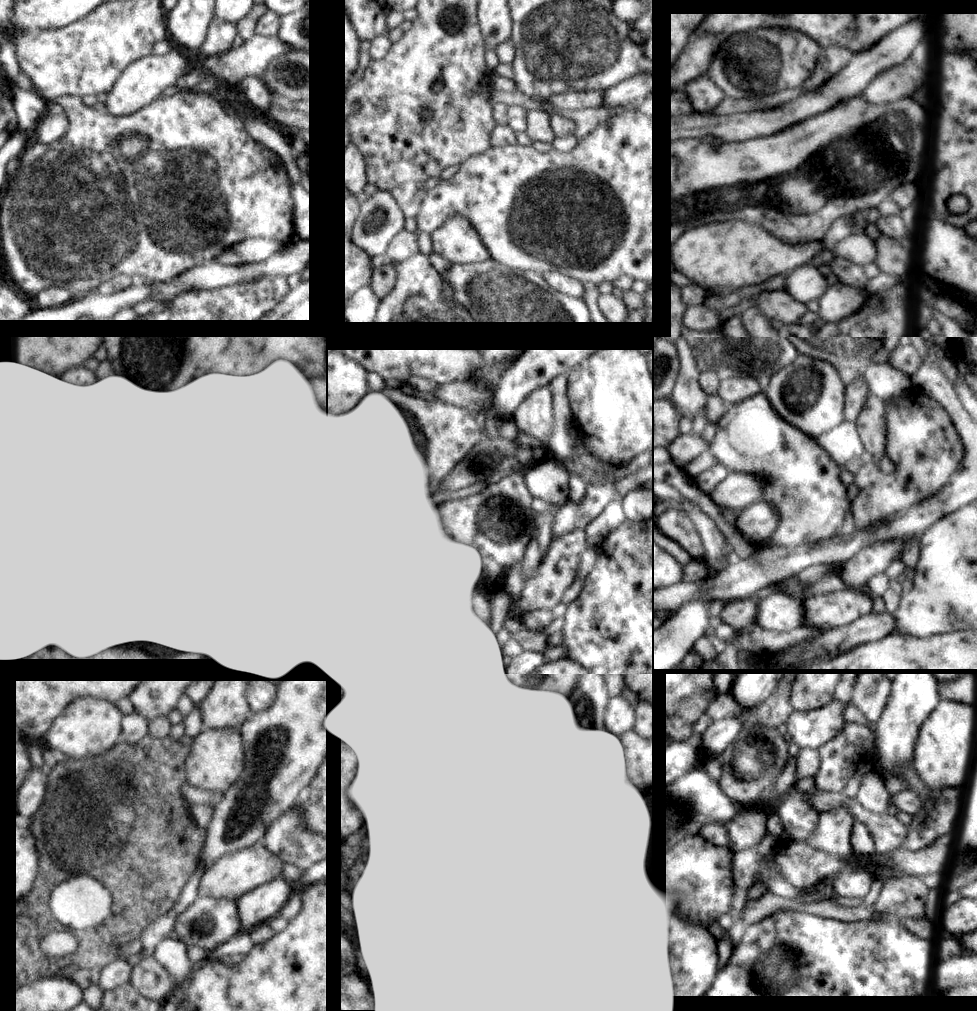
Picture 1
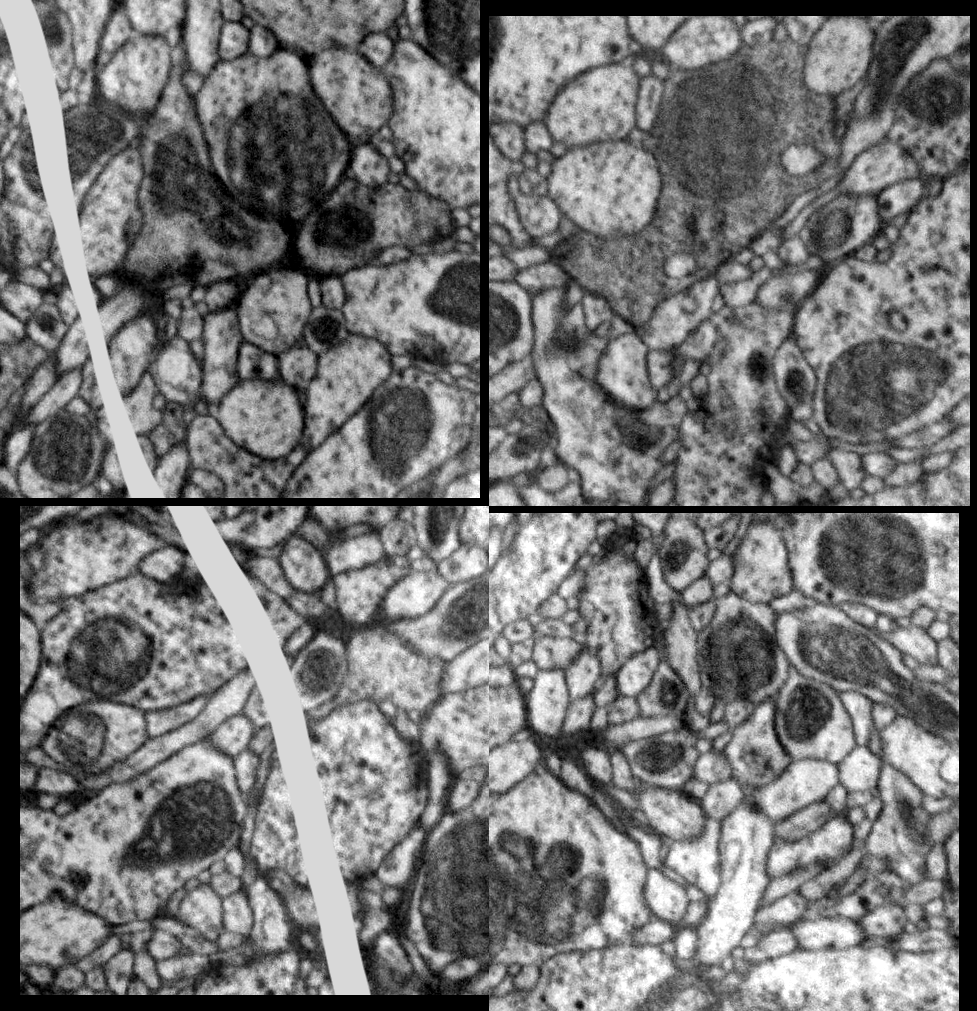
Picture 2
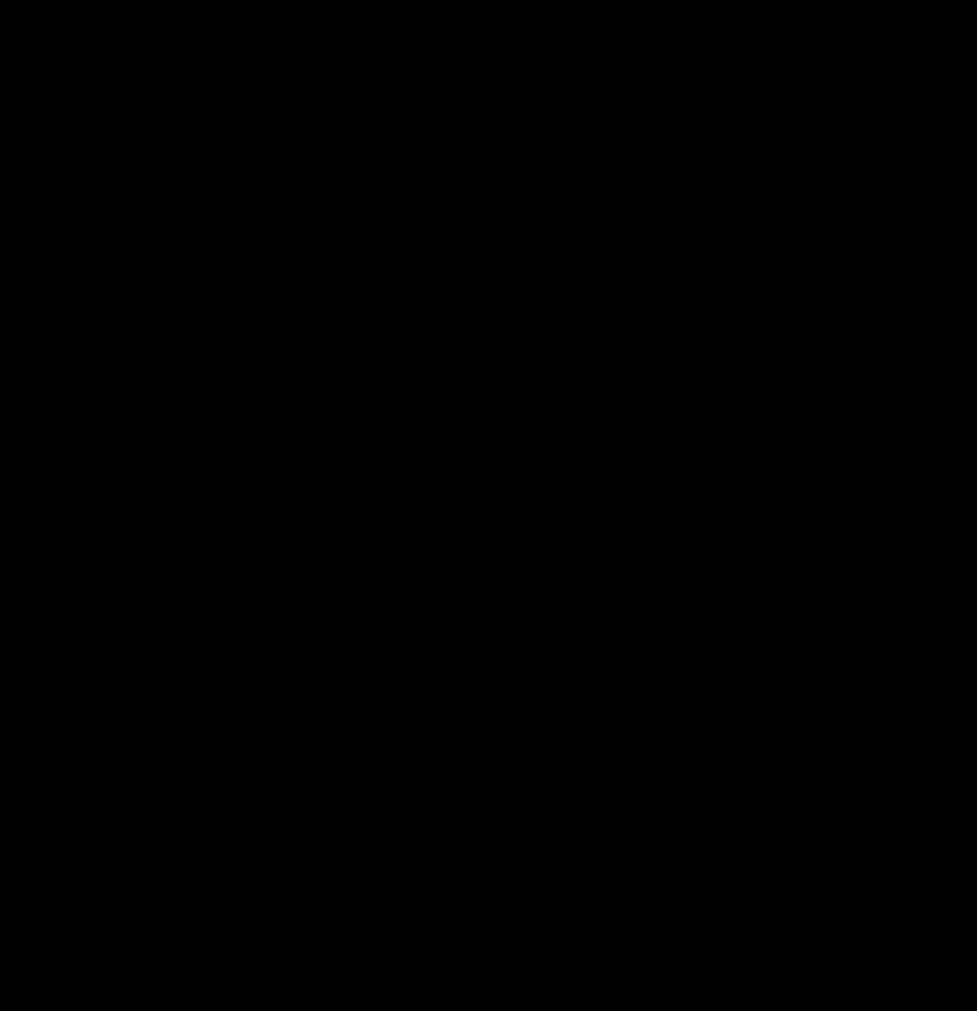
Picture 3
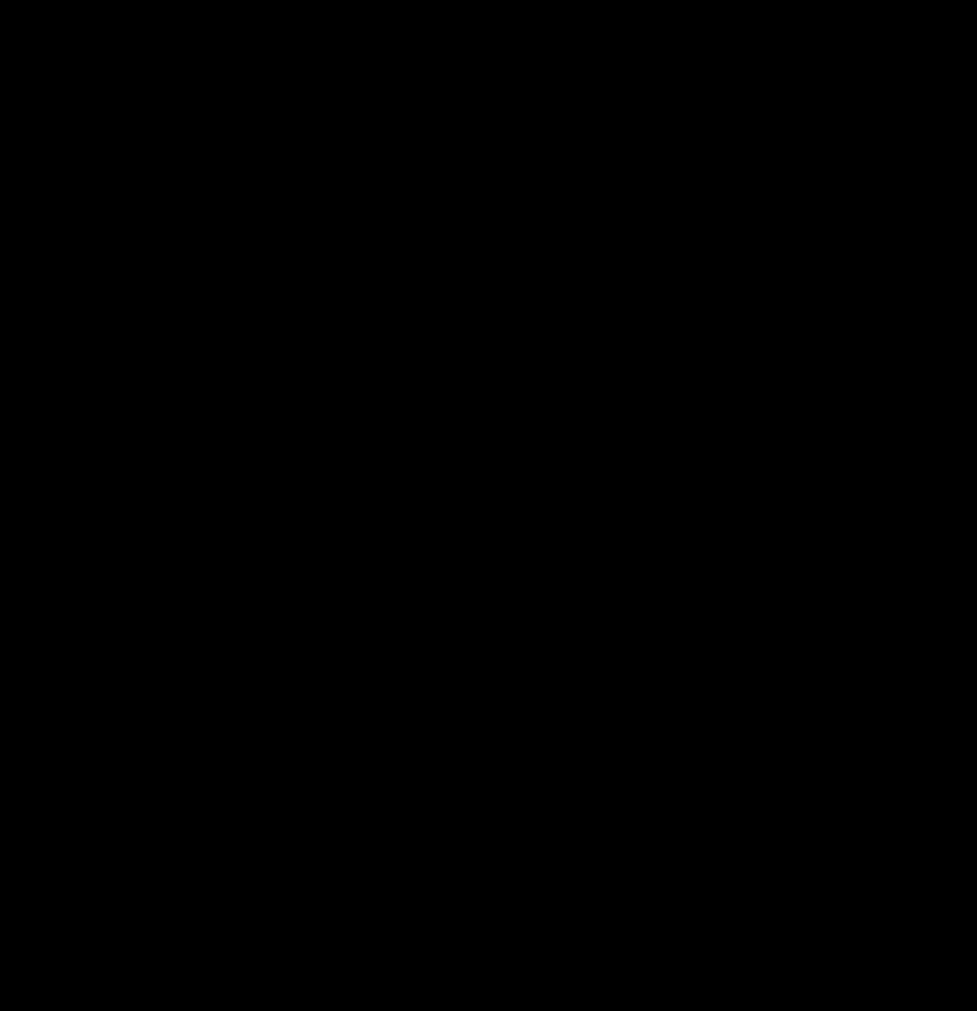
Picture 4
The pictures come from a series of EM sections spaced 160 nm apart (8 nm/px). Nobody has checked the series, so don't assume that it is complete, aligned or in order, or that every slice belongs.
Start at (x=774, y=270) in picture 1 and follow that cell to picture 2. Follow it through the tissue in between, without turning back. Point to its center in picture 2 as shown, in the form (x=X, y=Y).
(x=57, y=934)

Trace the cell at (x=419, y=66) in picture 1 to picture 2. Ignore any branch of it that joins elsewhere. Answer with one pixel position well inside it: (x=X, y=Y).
(x=720, y=476)

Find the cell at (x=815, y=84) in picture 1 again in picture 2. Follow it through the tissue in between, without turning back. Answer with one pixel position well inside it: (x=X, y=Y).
(x=160, y=722)

